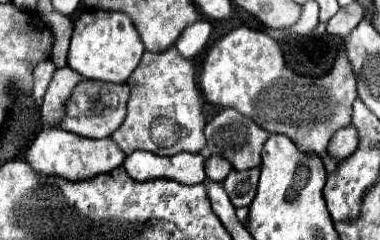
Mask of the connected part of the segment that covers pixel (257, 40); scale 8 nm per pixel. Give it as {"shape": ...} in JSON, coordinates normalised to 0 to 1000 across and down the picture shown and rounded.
{"shape":[[[632,108],[566,171],[545,208],[524,308],[524,358],[550,425],[629,458],[703,550],[761,567],[787,633],[855,650],[861,717],[876,717],[887,667],[861,658],[855,625],[871,567],[892,533],[924,517],[924,442],[939,408],[929,275],[908,217],[897,217],[855,317],[821,325],[779,308],[747,254],[737,188],[703,133]]]}

